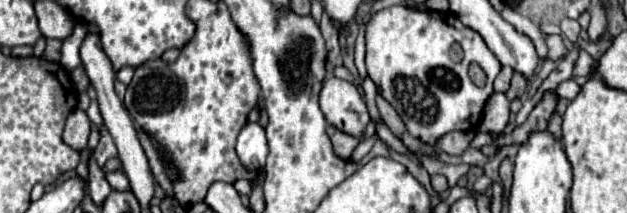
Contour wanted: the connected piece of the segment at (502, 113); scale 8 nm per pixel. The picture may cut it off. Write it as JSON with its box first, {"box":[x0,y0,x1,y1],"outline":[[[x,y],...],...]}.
{"box":[478,92,510,136],"outline":[[[494,92],[486,102],[478,130],[488,132],[492,136],[500,136],[508,124],[508,118],[510,118],[510,100],[506,98],[506,94]]]}

